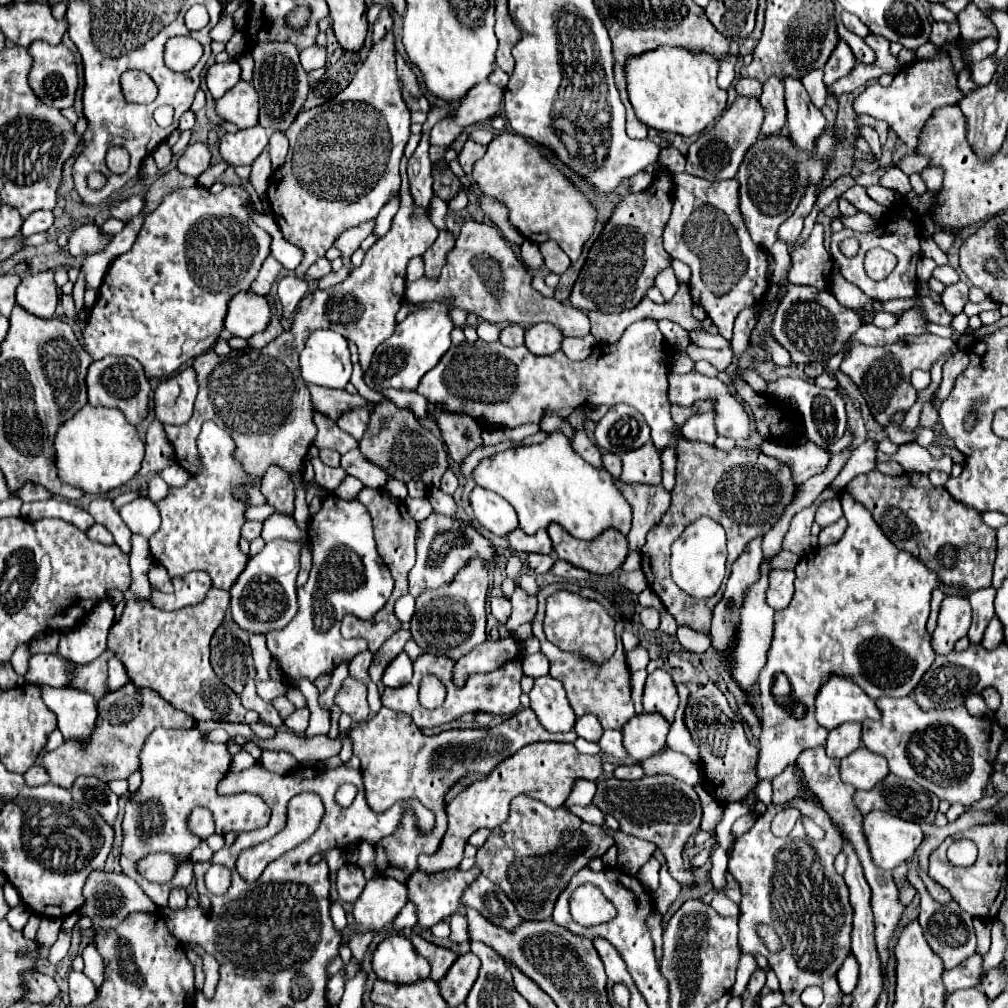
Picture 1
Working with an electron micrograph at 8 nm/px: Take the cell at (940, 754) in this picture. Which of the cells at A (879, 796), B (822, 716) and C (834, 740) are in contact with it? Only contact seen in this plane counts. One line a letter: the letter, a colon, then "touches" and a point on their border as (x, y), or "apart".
A: touches (916, 783)
B: touches (874, 719)
C: touches (860, 733)

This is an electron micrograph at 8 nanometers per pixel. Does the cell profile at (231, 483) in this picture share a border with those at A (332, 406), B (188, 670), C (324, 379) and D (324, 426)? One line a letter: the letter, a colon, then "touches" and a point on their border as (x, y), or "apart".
A: apart
B: touches (220, 588)
C: apart
D: apart

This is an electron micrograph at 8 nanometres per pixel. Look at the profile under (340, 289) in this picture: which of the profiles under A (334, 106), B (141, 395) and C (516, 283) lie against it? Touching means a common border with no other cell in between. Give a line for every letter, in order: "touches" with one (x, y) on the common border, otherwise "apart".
A: touches (400, 179)
B: apart
C: touches (404, 290)

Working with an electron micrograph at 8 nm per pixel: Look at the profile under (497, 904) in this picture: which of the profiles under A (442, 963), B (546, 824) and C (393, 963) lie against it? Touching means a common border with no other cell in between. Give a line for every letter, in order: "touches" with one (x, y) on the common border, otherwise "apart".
A: apart
B: touches (505, 894)
C: apart

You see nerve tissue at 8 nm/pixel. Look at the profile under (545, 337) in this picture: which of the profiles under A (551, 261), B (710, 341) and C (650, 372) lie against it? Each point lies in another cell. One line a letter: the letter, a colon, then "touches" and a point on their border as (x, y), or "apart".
A: apart
B: apart
C: touches (539, 355)

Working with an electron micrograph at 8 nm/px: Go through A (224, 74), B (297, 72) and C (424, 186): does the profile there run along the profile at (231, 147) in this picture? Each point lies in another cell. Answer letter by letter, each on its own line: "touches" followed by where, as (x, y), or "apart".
A: apart
B: touches (264, 128)
C: apart

